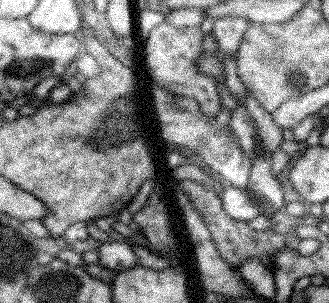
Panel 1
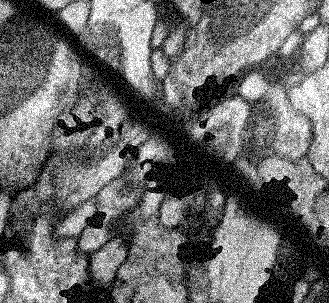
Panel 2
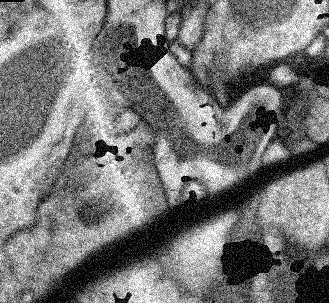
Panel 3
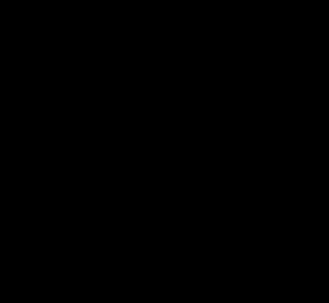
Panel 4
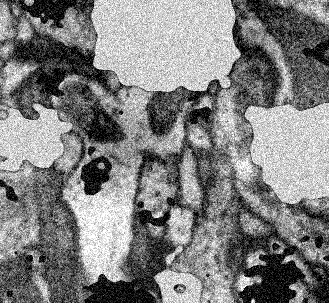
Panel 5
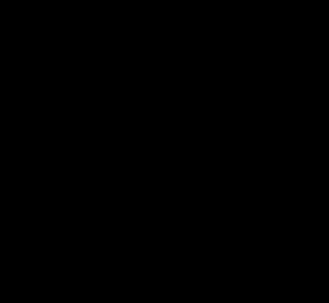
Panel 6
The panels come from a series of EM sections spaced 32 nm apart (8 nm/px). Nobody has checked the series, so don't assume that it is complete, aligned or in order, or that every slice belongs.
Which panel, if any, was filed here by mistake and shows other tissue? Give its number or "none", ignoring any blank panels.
1

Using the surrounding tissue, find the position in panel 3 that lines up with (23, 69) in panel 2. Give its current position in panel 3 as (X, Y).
(19, 120)

